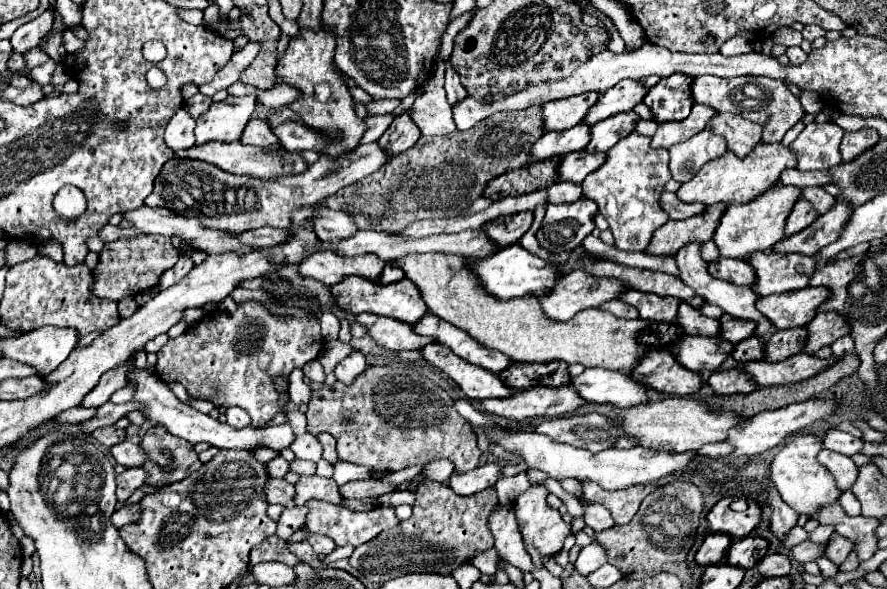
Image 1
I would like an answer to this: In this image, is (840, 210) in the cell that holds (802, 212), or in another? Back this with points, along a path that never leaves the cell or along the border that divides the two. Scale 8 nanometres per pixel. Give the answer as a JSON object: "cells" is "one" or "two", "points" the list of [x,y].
{"cells":"two","points":[[786,236],[790,237],[806,229],[820,216]]}

